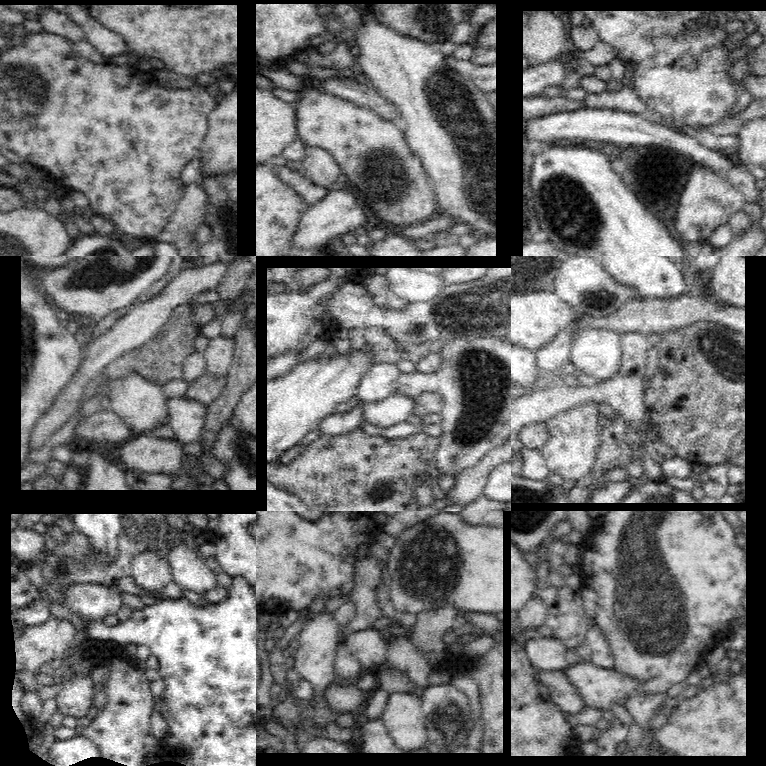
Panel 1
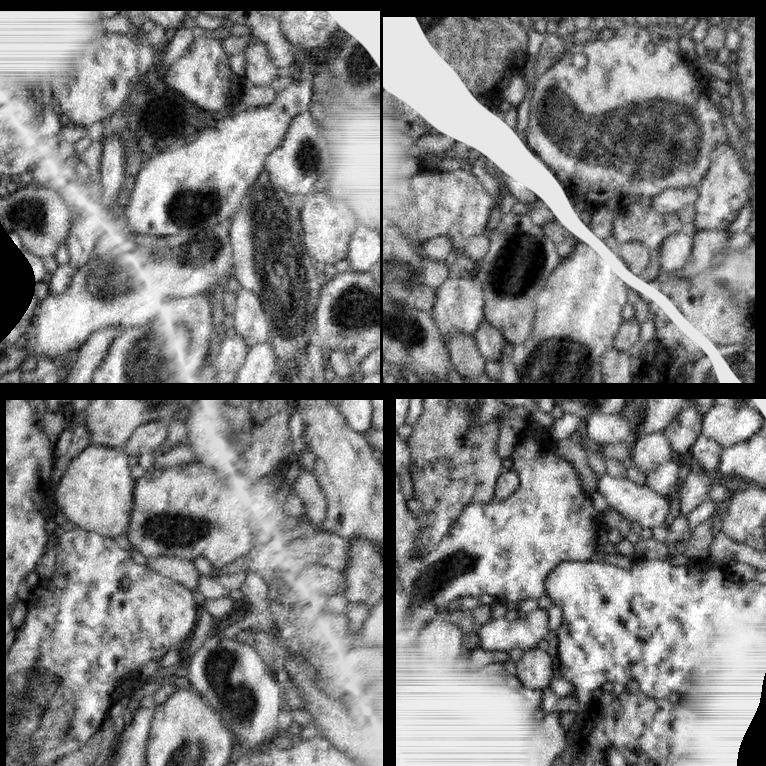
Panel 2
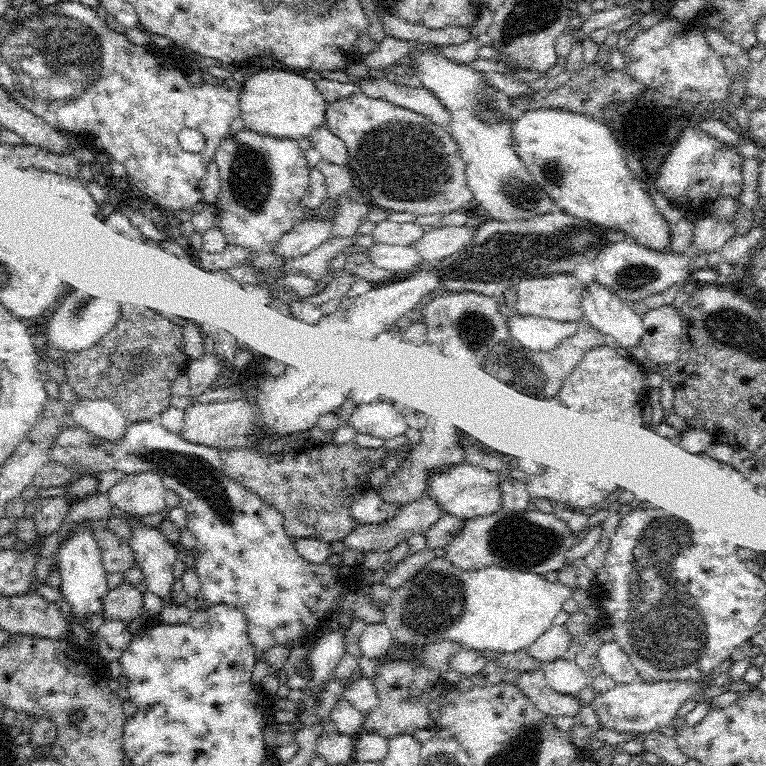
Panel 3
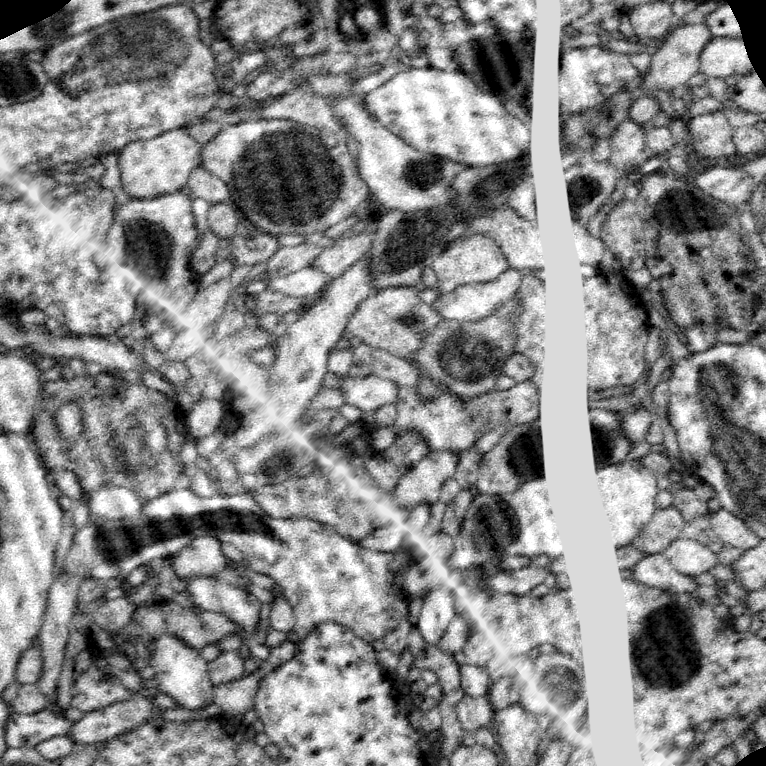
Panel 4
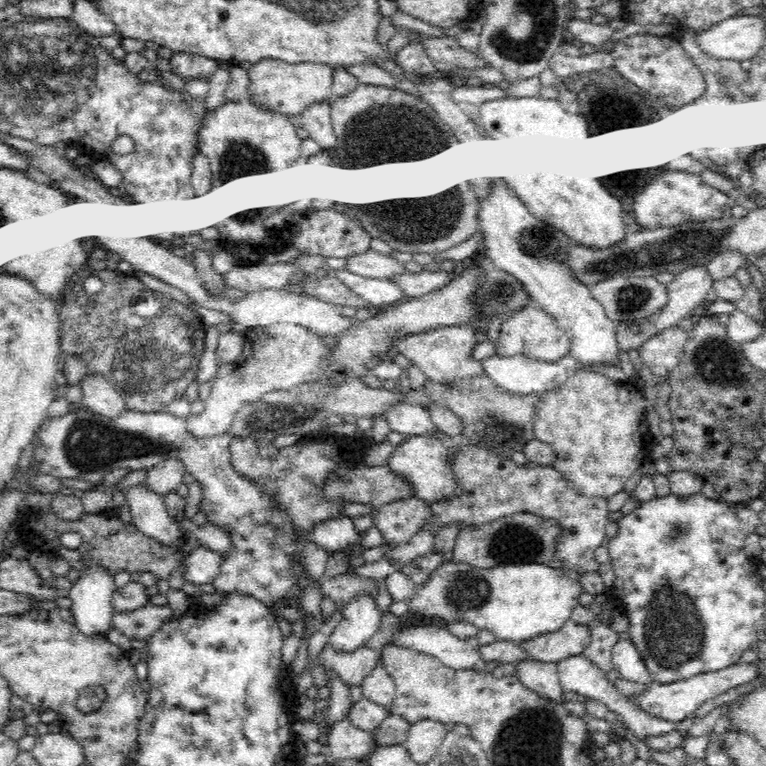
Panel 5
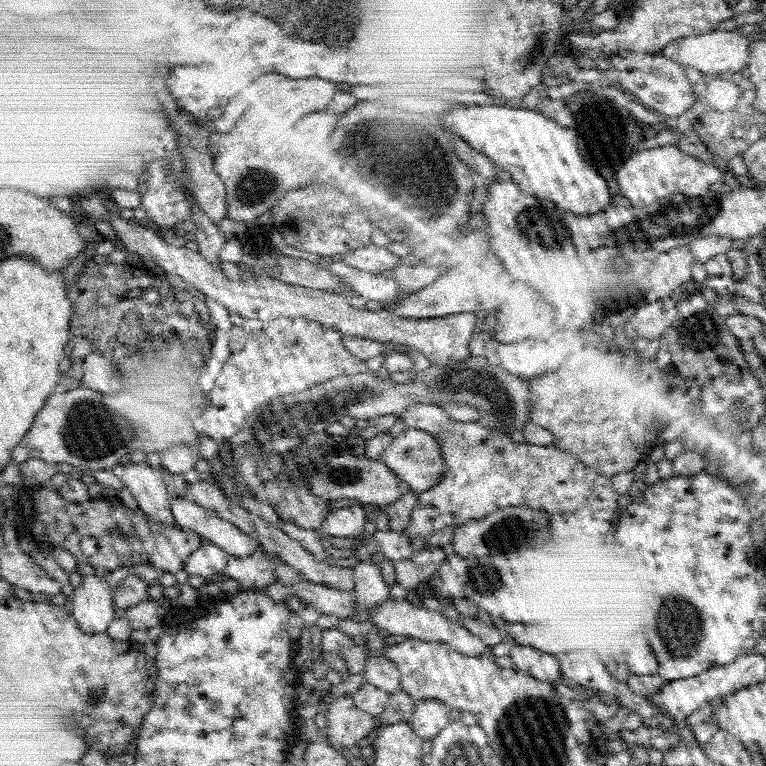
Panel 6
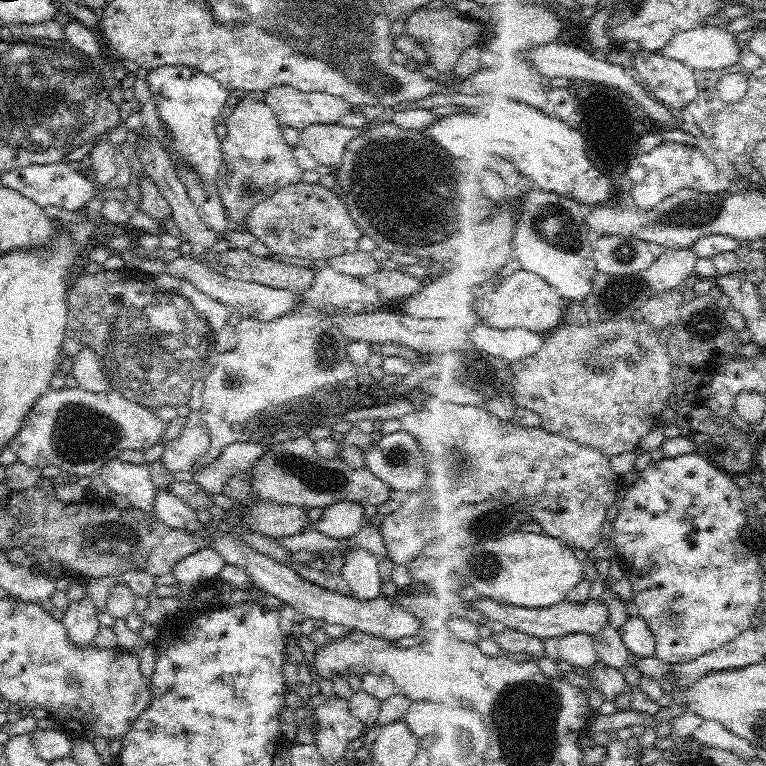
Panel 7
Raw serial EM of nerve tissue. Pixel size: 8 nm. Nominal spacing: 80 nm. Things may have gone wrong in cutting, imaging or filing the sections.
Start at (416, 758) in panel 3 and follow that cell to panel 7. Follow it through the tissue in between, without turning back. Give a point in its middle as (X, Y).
(425, 717)

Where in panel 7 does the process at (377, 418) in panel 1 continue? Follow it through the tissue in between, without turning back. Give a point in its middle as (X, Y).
(471, 457)

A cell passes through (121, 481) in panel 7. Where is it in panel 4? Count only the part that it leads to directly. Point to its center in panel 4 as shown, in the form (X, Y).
(239, 605)

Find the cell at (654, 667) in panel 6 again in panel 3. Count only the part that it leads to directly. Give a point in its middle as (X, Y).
(616, 662)

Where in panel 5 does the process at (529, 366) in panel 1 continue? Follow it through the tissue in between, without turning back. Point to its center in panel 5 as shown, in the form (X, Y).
(518, 375)

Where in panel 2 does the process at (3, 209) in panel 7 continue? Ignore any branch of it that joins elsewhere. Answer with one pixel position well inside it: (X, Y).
(188, 743)

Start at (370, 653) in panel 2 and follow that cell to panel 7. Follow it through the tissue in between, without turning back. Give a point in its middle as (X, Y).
(87, 369)

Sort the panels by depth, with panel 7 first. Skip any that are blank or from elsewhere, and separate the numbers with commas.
7, 6, 5, 4, 3, 2, 1

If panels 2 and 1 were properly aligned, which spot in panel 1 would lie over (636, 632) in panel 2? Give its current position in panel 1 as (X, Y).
(210, 679)

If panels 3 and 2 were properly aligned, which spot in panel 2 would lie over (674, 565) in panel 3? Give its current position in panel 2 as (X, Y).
(587, 114)

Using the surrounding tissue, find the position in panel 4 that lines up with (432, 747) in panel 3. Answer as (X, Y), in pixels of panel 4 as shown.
(540, 663)

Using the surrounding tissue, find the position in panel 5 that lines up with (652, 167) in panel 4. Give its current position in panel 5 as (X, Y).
(711, 311)

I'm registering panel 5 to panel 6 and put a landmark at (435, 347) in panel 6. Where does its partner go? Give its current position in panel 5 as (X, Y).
(430, 356)

